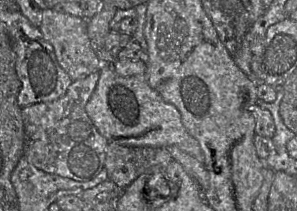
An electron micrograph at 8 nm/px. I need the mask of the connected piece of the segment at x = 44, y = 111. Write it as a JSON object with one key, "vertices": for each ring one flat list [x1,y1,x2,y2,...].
{"vertices":[[99,71,93,72,83,79,74,80,61,98,22,108,21,116,25,132,23,156,30,164,46,173,80,182,93,179,104,168,106,147,109,142,98,132,85,110,85,106,97,86,98,79]]}

